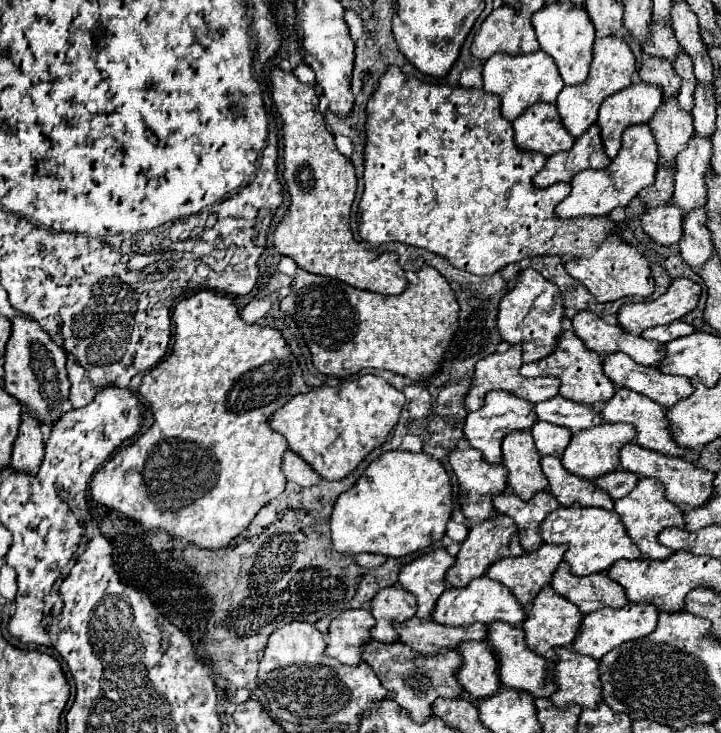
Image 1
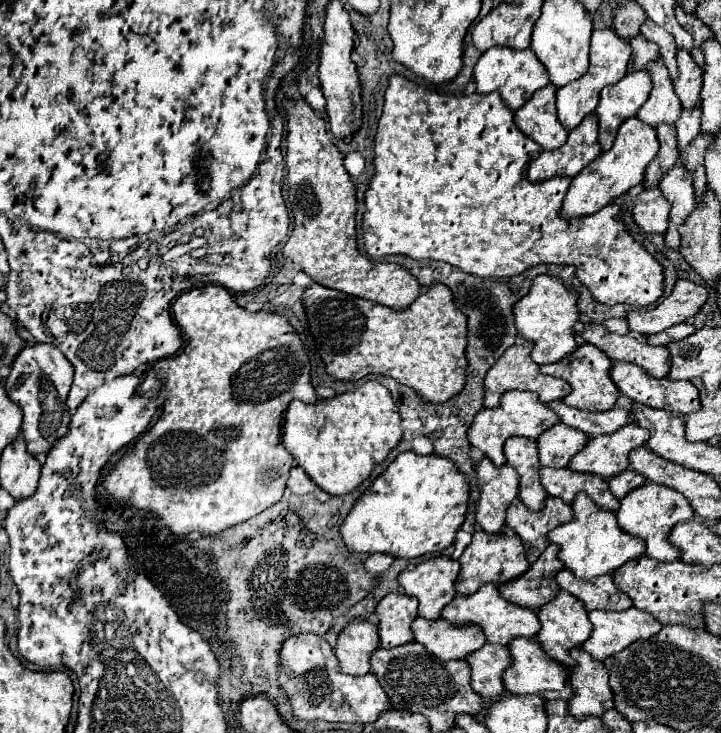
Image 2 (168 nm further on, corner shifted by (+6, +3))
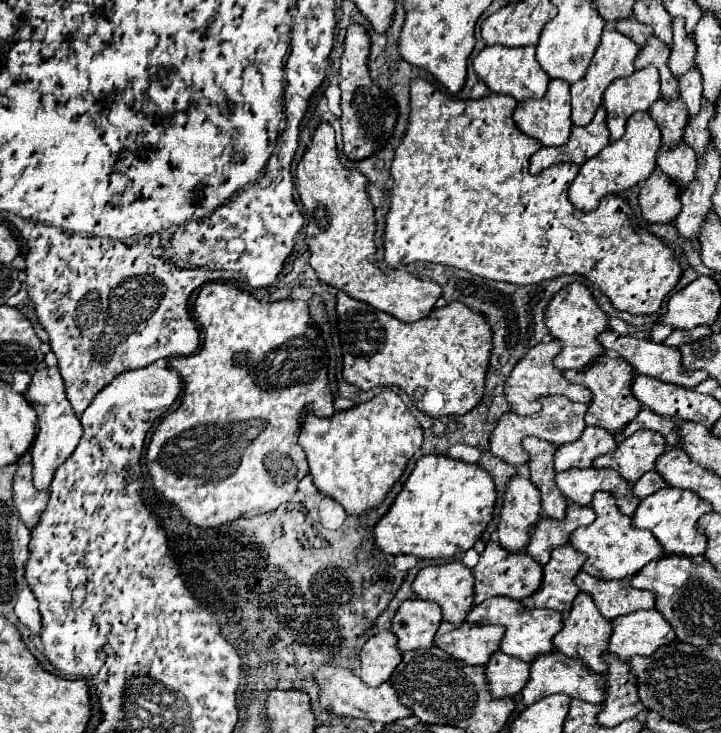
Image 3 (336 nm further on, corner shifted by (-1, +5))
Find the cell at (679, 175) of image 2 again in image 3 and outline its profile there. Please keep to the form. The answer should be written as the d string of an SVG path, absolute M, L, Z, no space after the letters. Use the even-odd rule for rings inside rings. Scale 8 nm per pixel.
M681 141L679 147L671 149L671 151L661 151L657 155L657 167L669 175L671 179L675 179L675 183L681 189L687 189L693 179L695 179L695 171L697 171L697 157L695 153L691 153L691 149Z

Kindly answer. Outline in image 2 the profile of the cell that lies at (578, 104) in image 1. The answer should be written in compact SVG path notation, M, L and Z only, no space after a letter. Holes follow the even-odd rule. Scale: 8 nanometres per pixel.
M602 29L602 31L592 31L592 39L590 39L590 67L586 71L584 77L580 77L578 81L572 81L564 87L558 89L556 93L556 105L558 105L558 119L560 123L570 131L576 125L580 125L580 121L594 113L596 105L598 105L598 97L600 91L610 85L610 83L618 83L624 75L626 75L626 67L630 61L630 45L626 39L620 39L612 29Z

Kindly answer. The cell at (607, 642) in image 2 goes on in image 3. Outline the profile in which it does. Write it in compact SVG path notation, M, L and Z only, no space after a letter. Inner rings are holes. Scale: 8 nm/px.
M641 609L611 621L613 633L607 651L619 659L651 655L663 643L675 641L675 633L657 609Z

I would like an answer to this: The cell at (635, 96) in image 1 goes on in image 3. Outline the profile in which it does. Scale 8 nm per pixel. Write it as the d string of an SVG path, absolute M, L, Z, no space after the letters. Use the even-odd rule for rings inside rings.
M645 67L629 77L615 79L603 95L607 109L607 127L611 141L617 141L625 133L627 119L637 111L647 111L653 101L659 99L659 73L655 67Z

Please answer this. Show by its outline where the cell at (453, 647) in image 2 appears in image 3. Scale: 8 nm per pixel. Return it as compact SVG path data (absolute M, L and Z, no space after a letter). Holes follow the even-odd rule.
M443 621L435 633L435 645L455 659L469 665L485 665L499 649L499 639L503 637L503 627L499 625L475 625L461 623L459 627Z

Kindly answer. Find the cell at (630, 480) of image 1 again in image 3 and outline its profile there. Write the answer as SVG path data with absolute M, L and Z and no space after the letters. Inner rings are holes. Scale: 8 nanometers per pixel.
M649 471L647 475L643 475L641 479L637 479L637 481L631 485L631 491L633 491L635 497L643 499L643 497L655 493L655 491L661 489L661 487L667 487L667 483L661 479L661 475L659 475L657 471Z

